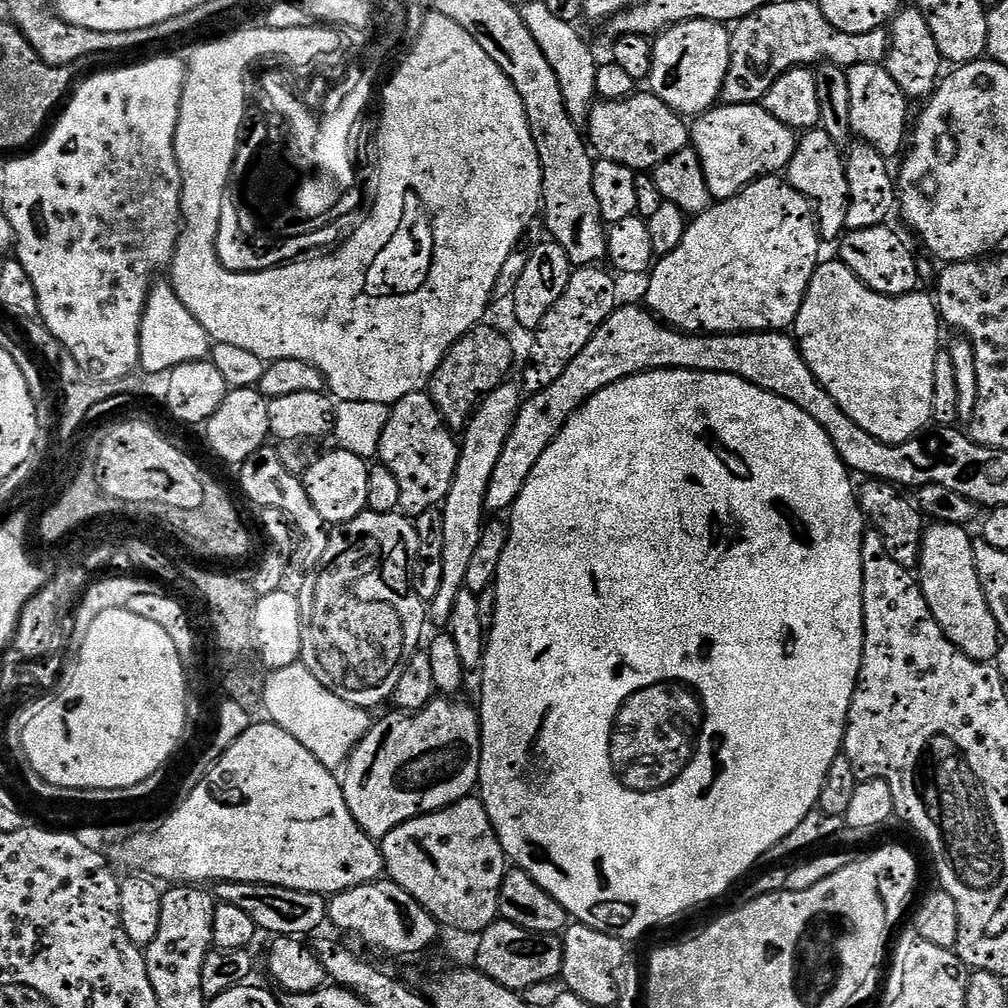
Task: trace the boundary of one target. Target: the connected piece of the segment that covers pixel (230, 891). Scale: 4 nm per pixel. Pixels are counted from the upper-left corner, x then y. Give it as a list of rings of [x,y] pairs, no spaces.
[[[229,880],[217,883],[214,896],[219,903],[238,906],[245,914],[254,918],[261,933],[273,932],[276,938],[308,938],[311,932],[319,930],[328,920],[328,900],[319,892],[290,890],[269,884],[239,884]]]

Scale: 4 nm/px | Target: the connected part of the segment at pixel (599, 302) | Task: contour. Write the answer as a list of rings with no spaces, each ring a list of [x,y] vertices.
[[[580,266],[573,271],[566,290],[562,290],[562,298],[550,306],[550,314],[542,318],[542,326],[535,329],[536,345],[524,372],[522,384],[529,393],[541,392],[550,386],[550,382],[558,382],[562,378],[562,370],[582,354],[582,346],[594,338],[598,326],[610,318],[610,314],[618,306],[616,300],[616,280],[607,267]]]

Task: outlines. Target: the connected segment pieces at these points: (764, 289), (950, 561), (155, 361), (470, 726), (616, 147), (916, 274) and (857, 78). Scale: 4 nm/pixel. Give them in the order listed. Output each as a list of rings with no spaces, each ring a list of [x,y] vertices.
[[[783,175],[761,176],[753,184],[748,184],[737,196],[713,203],[705,212],[701,212],[689,223],[686,234],[678,245],[678,250],[661,256],[655,261],[647,277],[647,280],[649,279],[647,307],[655,312],[665,324],[678,328],[682,332],[707,334],[710,332],[775,332],[791,329],[795,325],[796,315],[802,306],[804,296],[808,293],[810,278],[816,273],[817,264],[821,263],[820,243],[822,243],[822,237],[812,201],[789,184]]]
[[[933,523],[924,534],[918,579],[926,606],[938,626],[942,626],[942,634],[946,634],[946,638],[966,654],[966,658],[992,662],[1000,652],[1002,637],[998,622],[994,622],[994,614],[990,614],[990,606],[974,566],[973,537],[968,536],[968,531],[967,527],[958,524]]]
[[[153,283],[148,301],[144,307],[144,318],[140,327],[140,368],[148,372],[167,374],[179,364],[207,360],[214,347],[214,341],[208,331],[182,306],[178,294],[171,283]]]
[[[437,698],[428,703],[425,708],[419,708],[417,712],[405,712],[403,710],[392,710],[389,716],[384,716],[375,721],[369,732],[360,740],[356,749],[348,758],[348,763],[342,769],[342,783],[344,785],[344,797],[346,806],[350,806],[350,814],[354,814],[354,822],[367,834],[367,836],[377,842],[383,841],[390,830],[402,826],[406,822],[413,820],[415,816],[425,816],[431,812],[437,812],[443,808],[449,808],[452,804],[457,804],[460,800],[469,799],[477,791],[480,783],[480,713],[475,707],[463,704],[460,698]]]
[[[640,90],[621,100],[597,99],[588,112],[586,136],[599,159],[618,162],[637,174],[651,173],[659,164],[690,144],[690,124],[651,90]]]
[[[879,224],[866,230],[848,232],[840,244],[839,259],[870,290],[883,296],[905,296],[921,287],[921,265],[916,262],[912,248],[892,229]]]
[[[859,64],[847,69],[847,74],[850,88],[850,122],[853,133],[863,143],[878,149],[885,158],[893,158],[892,156],[896,155],[899,157],[905,151],[906,141],[910,136],[909,97],[905,96],[898,82],[890,78],[887,67],[878,64]]]

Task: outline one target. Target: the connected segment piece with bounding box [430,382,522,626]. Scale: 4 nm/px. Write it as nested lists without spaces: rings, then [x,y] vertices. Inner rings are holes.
[[[505,382],[496,388],[481,404],[478,405],[463,429],[460,444],[460,461],[454,474],[454,482],[450,486],[448,496],[444,499],[442,511],[444,514],[445,533],[442,542],[442,586],[438,594],[430,602],[430,616],[447,625],[454,610],[454,600],[464,588],[466,569],[484,533],[486,523],[486,492],[490,486],[490,476],[498,466],[498,458],[502,448],[506,446],[508,435],[516,422],[522,405],[522,388],[519,383]]]

